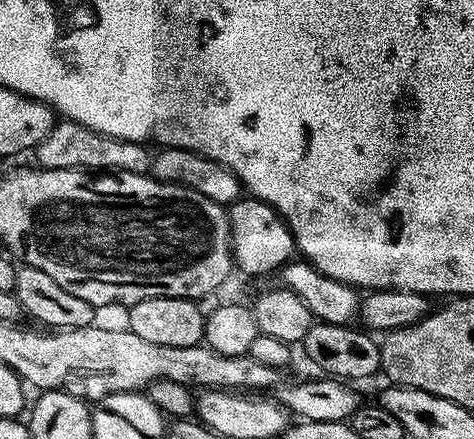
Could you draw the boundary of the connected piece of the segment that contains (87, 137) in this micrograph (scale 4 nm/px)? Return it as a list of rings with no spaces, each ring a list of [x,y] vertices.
[[[61,119],[50,130],[50,134],[42,138],[42,142],[34,150],[35,156],[35,163],[41,168],[54,170],[79,168],[89,172],[129,172],[142,176],[152,171],[153,153],[147,144],[110,138],[106,134],[98,134],[73,120]]]

